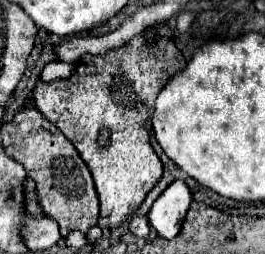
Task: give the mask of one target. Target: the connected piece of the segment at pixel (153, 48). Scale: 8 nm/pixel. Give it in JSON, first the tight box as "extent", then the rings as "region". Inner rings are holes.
{"extent":[33,32,185,230],"region":[[[143,32],[105,54],[85,54],[69,78],[57,78],[33,90],[35,106],[61,128],[89,166],[99,192],[103,230],[131,216],[163,174],[163,164],[149,142],[151,116],[157,94],[183,66],[185,58],[171,38],[157,34],[149,42]]]}

